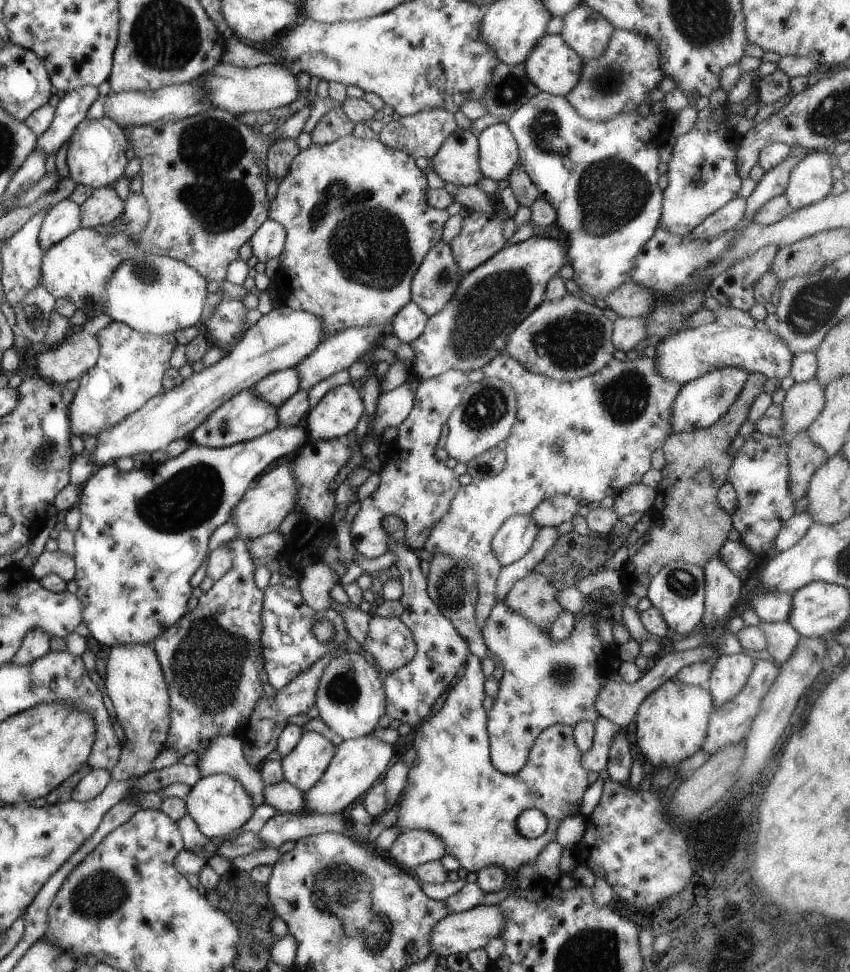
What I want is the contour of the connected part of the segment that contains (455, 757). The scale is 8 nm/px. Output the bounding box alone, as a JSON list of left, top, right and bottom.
[394,653,589,873]

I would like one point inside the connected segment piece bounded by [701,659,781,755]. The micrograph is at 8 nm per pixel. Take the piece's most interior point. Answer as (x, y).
(728, 724)

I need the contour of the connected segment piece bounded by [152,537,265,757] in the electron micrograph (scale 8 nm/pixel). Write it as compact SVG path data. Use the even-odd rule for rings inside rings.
M233 538L230 540L230 548L232 548L232 568L217 580L213 586L207 592L202 593L198 599L198 604L192 612L186 613L174 626L168 627L168 630L164 630L158 638L155 638L152 642L153 649L156 651L156 656L161 664L164 678L168 684L168 692L170 696L170 728L168 728L168 738L164 742L166 749L174 750L178 757L182 757L190 752L196 752L202 754L208 748L208 744L218 738L218 736L235 735L236 730L240 728L240 724L250 718L254 706L265 694L262 689L262 680L260 680L260 674L262 669L265 668L261 636L262 636L262 606L264 602L265 591L258 588L254 583L254 561L250 557L248 550L246 549L246 543L243 538Z

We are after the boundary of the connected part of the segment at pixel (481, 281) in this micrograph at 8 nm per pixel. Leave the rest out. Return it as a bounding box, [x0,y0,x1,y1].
[409,236,568,382]

